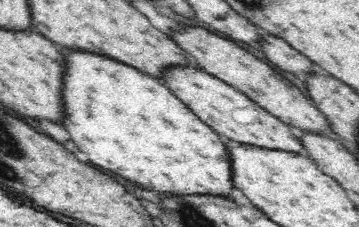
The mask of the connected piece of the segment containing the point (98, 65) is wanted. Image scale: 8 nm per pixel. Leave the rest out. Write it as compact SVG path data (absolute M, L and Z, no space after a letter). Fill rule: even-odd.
M59 46L61 54L65 54L68 60L68 71L65 75L65 104L68 107L68 121L64 128L69 133L72 143L78 147L82 153L87 154L88 161L99 165L101 170L113 171L119 177L131 181L137 185L138 189L153 191L165 195L205 195L211 198L233 198L235 193L235 182L233 182L233 162L232 154L229 151L230 144L221 137L209 124L203 123L195 115L195 112L189 106L185 105L166 85L159 79L155 79L146 73L141 73L138 69L131 67L129 64L119 63L114 59L103 57L102 55L93 55L83 53L82 51L66 50L65 47Z

